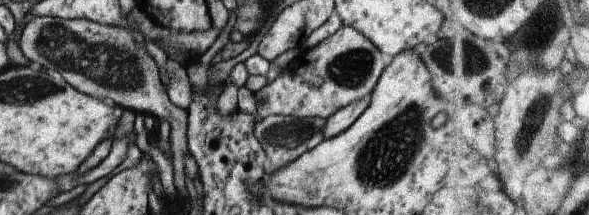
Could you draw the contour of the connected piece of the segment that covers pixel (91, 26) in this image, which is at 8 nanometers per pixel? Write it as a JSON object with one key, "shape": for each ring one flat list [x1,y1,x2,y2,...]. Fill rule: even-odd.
{"shape":[[35,17,30,20,18,42,23,55,46,70,56,70,66,83,78,92,107,100,120,110,151,115,166,119,171,124,170,146,172,152,174,184,177,196,189,199,186,186,185,159,189,154,187,140,187,110,170,102,166,89,160,81,159,67,148,54,146,45,138,44,130,28,108,26,86,19,62,19,58,17]]}

